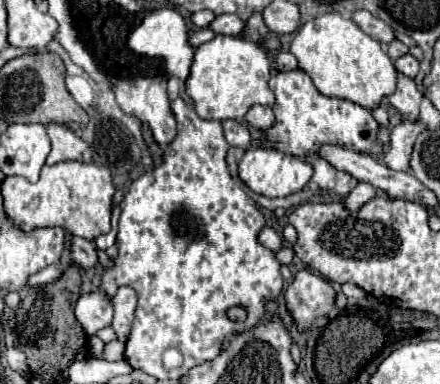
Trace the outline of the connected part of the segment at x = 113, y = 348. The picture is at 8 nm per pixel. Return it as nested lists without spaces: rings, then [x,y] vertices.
[[[115,340],[115,342],[109,342],[105,346],[105,352],[103,352],[103,360],[113,360],[113,358],[123,358],[123,352],[125,352],[125,344]]]

